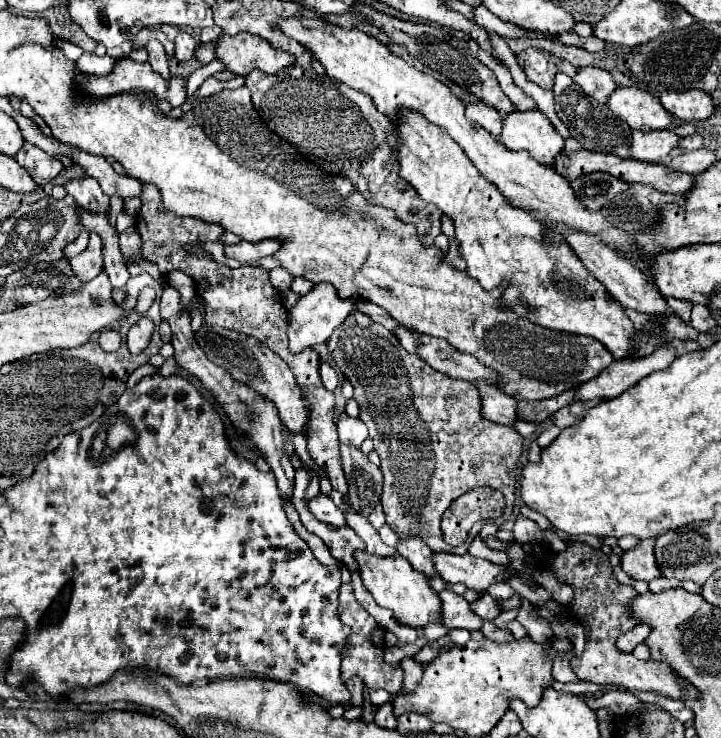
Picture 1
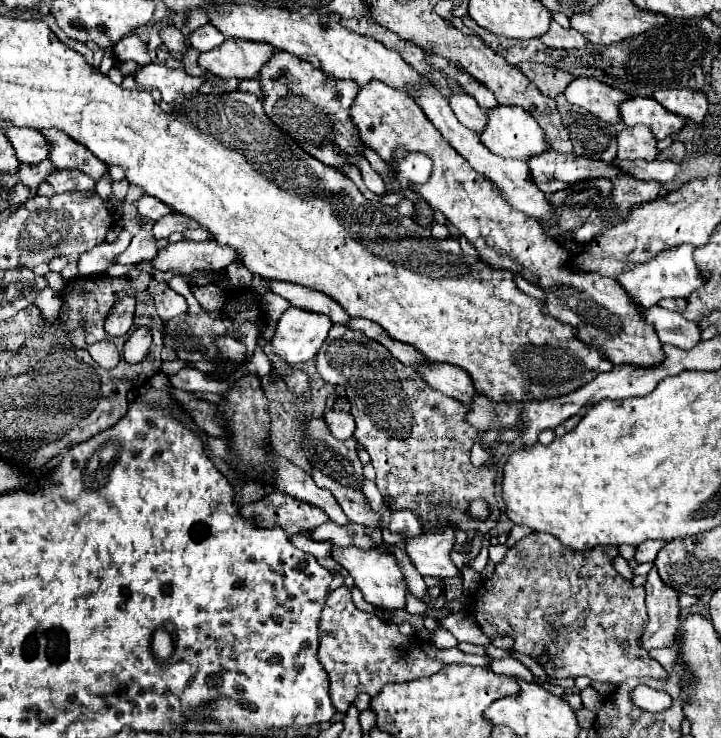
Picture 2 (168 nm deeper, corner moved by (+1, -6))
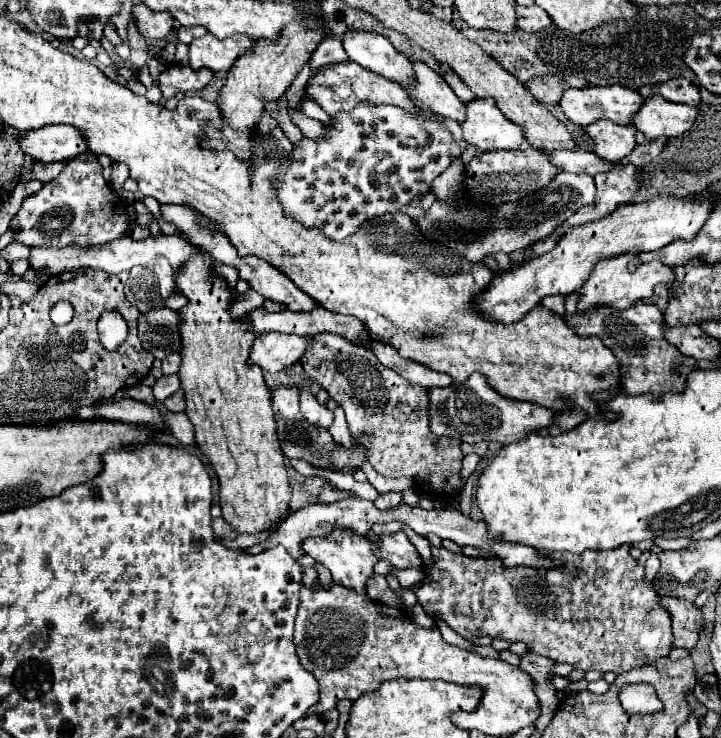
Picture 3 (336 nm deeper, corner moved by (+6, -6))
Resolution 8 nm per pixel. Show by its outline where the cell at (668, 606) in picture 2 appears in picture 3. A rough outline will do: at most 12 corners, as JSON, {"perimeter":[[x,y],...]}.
{"perimeter":[[659,597],[673,621],[673,645],[693,649],[701,609],[685,599]]}

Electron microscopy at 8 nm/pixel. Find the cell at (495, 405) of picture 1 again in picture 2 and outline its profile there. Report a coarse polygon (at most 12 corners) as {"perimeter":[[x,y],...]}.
{"perimeter":[[420,363],[414,369],[436,391],[472,403],[476,389],[460,367]]}

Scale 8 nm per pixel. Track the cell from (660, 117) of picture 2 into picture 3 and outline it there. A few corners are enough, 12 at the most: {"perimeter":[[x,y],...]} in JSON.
{"perimeter":[[643,101],[631,125],[647,139],[677,137],[697,107]]}

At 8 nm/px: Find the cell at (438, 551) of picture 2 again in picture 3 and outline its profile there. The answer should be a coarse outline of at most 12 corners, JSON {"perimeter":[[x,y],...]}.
{"perimeter":[[403,531],[381,535],[377,555],[397,569],[421,567]]}

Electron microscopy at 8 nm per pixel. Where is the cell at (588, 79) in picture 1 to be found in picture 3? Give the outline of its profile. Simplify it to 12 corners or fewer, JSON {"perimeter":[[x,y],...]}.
{"perimeter":[[617,85],[567,89],[561,111],[587,127],[627,125],[641,95]]}

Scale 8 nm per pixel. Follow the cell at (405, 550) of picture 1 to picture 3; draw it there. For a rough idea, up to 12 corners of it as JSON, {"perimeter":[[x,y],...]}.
{"perimeter":[[401,493],[379,495],[375,507],[381,511],[389,511],[399,507]]}

